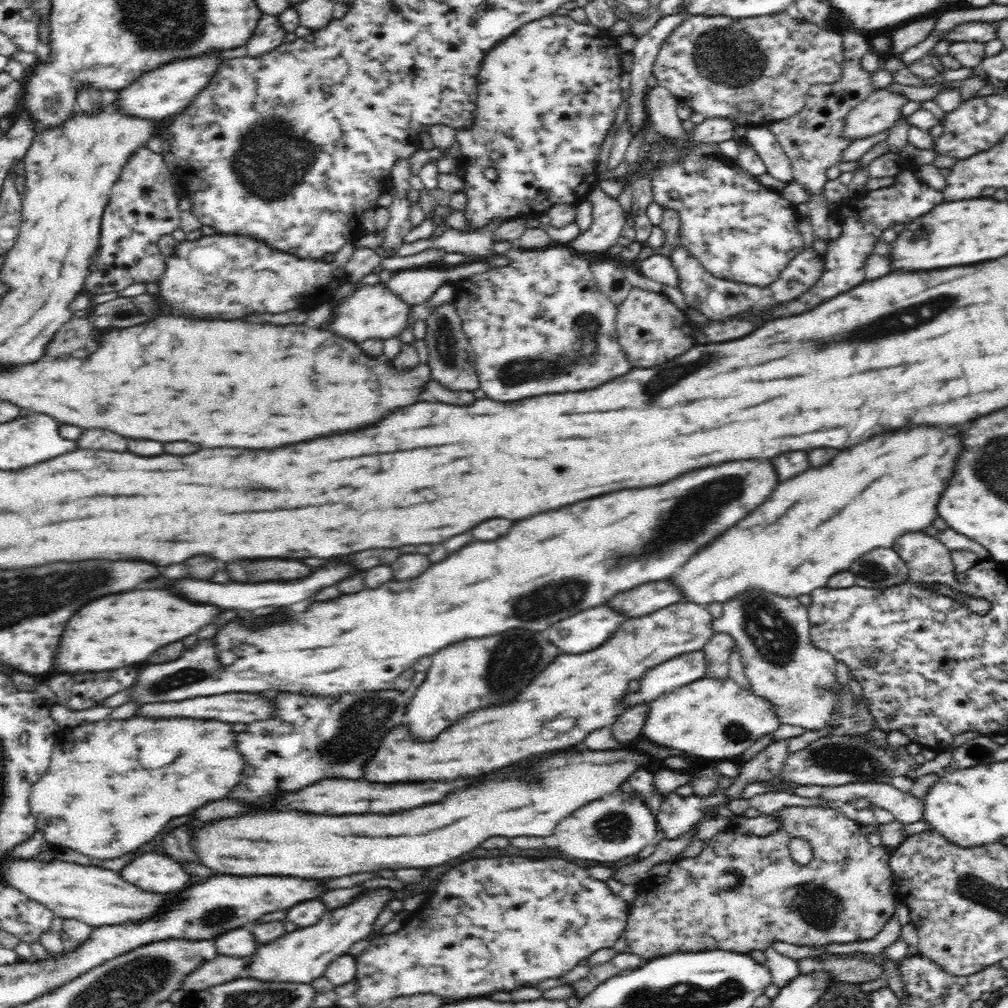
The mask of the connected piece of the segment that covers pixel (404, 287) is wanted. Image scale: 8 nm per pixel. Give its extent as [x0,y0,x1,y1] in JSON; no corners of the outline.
[385,260,495,303]

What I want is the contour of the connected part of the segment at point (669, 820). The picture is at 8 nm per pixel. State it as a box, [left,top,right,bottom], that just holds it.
[657,792,733,840]

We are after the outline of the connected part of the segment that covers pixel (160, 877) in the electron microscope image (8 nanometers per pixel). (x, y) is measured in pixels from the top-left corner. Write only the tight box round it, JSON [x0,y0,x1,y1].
[120,854,188,892]

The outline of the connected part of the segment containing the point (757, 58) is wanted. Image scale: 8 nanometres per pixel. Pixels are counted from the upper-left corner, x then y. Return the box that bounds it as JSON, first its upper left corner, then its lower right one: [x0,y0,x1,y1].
[652,13,843,127]

